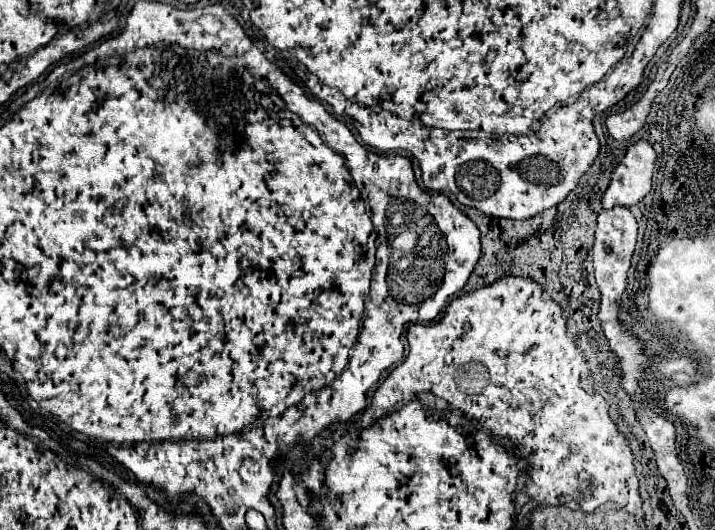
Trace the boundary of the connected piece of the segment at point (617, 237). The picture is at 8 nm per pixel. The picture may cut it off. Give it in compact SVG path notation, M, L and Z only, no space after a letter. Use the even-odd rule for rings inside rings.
M614 206L610 210L600 210L598 214L596 238L594 238L594 250L592 250L594 276L600 288L600 294L602 294L598 318L618 318L618 304L620 304L622 292L626 290L626 272L630 268L630 258L636 246L636 230L638 228L636 228L634 214L626 206Z

